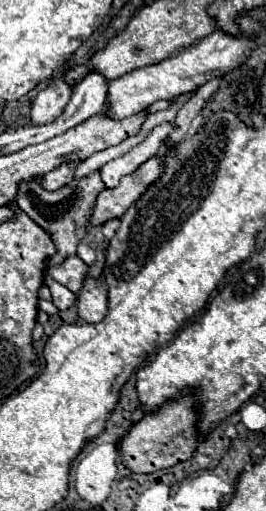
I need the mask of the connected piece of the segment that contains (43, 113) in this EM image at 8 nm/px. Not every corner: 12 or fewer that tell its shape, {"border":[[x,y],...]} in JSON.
{"border":[[63,75],[53,77],[33,99],[31,121],[55,121],[71,99]]}

